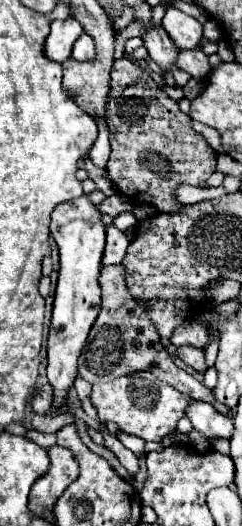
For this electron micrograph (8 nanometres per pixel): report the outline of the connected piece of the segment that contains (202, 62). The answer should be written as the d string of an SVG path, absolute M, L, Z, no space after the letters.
M197 47L197 49L191 49L191 51L181 51L179 57L177 57L177 67L187 71L191 77L205 77L209 75L211 67L209 67L209 59L207 55Z

